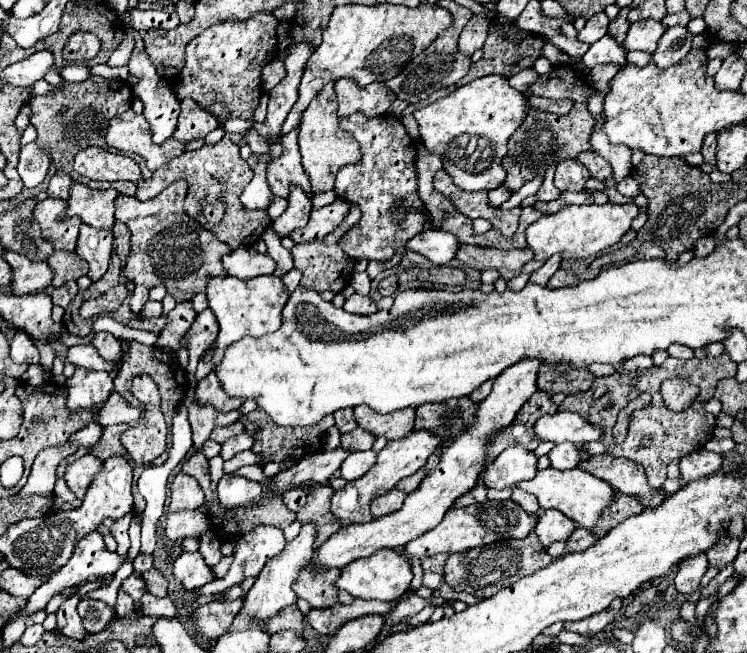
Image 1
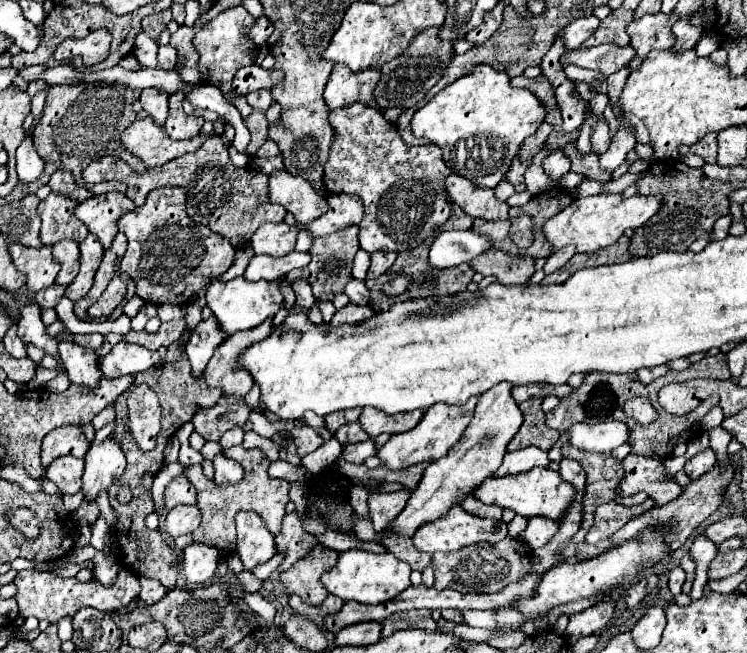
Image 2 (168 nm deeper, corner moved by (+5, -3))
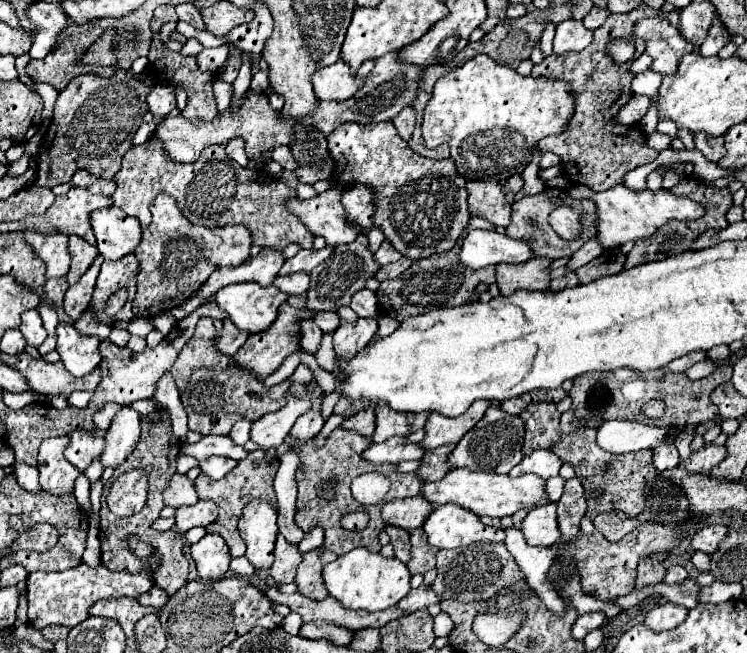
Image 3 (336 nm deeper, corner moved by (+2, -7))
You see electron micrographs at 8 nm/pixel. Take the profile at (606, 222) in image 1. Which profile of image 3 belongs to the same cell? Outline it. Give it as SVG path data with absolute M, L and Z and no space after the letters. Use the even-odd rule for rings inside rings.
M575 185L569 190L569 193L575 199L593 199L597 203L597 209L599 209L597 235L599 235L601 245L605 245L607 249L621 247L627 241L651 237L661 225L665 225L671 219L691 221L691 219L703 217L703 213L705 213L703 205L695 203L689 197L679 197L679 195L671 193L669 189L635 191L635 189L625 187L625 185L617 185L613 189L607 189L605 193L593 193L585 185Z

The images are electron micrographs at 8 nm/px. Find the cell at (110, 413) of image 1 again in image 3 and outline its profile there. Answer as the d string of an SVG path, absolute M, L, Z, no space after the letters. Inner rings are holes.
M105 403L105 405L95 413L95 425L97 425L99 429L109 429L109 425L111 425L113 417L119 413L119 409L121 409L121 405L117 405L117 403Z

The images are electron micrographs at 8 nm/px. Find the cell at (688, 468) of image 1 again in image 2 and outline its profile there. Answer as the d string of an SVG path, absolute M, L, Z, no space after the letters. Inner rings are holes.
M706 449L706 451L694 455L692 459L688 459L686 465L684 465L684 471L686 471L686 475L688 475L690 479L698 479L698 477L702 477L704 473L708 473L708 471L714 467L714 463L716 463L714 451L712 451L712 449Z

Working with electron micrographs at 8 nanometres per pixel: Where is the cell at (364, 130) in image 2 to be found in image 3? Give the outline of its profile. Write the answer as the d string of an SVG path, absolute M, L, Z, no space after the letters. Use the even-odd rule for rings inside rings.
M391 121L377 123L377 125L359 125L359 123L345 123L339 125L337 131L333 131L327 137L331 157L335 161L335 171L333 179L341 181L341 185L351 187L357 183L367 183L375 189L375 225L379 225L385 233L387 241L393 241L393 247L399 249L403 255L409 259L425 259L435 253L445 253L455 247L457 239L461 237L463 229L467 227L471 213L467 205L467 189L465 183L467 179L455 169L455 163L451 159L427 159L417 155L415 151L409 149L407 141L403 141L397 135L397 129Z

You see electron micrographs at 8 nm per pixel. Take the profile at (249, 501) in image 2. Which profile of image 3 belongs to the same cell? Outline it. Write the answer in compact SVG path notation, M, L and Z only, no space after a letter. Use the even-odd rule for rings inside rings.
M257 449L257 451L251 451L243 461L239 461L239 465L221 481L213 481L205 473L201 473L195 479L199 499L211 499L219 505L217 521L207 525L207 531L209 533L219 533L225 539L225 543L229 545L231 557L241 557L245 553L245 543L241 541L239 529L237 529L237 521L241 517L243 505L249 503L251 499L265 499L265 501L269 501L271 505L277 507L277 499L275 499L275 493L273 493L273 477L277 473L277 467L279 467L279 461L275 457Z

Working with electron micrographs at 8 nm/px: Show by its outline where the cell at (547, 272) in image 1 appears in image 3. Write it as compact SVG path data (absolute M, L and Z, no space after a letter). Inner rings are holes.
M593 237L593 239L589 239L577 253L573 253L573 257L571 257L571 261L569 261L567 267L569 267L569 269L583 267L583 265L587 265L589 261L597 259L601 253L603 253L603 247L601 247L601 243L597 241L597 237Z

